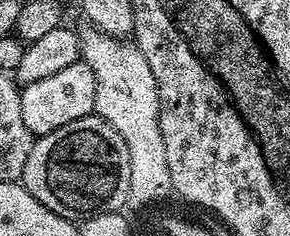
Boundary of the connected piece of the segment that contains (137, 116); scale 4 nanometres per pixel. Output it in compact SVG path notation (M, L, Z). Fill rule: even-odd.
M103 35L85 36L82 41L82 60L94 71L96 84L95 116L101 117L122 139L130 151L130 191L129 202L134 206L148 205L151 201L160 201L172 193L170 167L166 167L166 147L162 144L160 126L160 96L146 63L146 55L135 43L124 39Z

